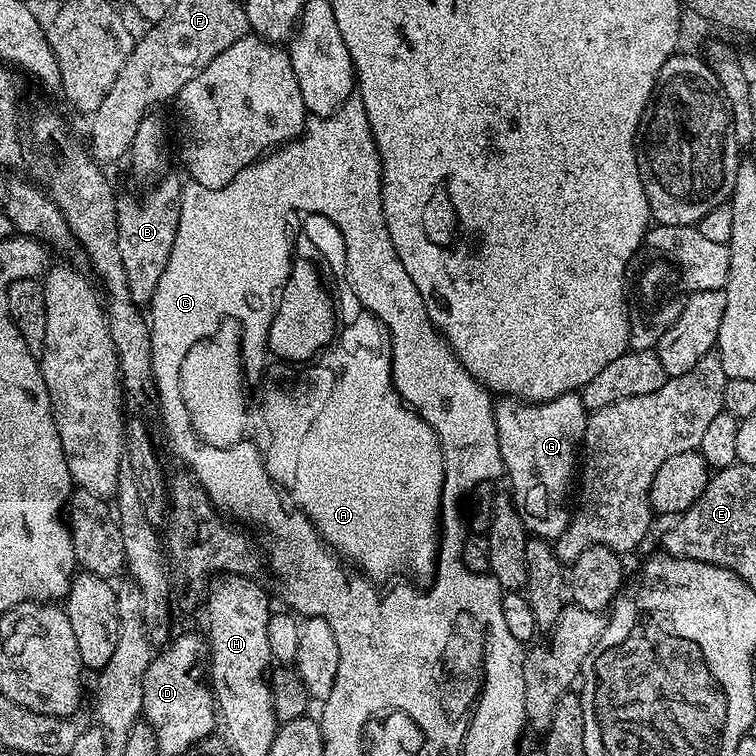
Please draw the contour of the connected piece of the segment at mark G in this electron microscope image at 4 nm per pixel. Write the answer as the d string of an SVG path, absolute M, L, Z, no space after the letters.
M568 392L552 400L529 402L503 397L493 407L499 452L510 480L510 495L525 528L537 539L555 540L571 520L568 492L574 482L578 451L588 411L579 393Z

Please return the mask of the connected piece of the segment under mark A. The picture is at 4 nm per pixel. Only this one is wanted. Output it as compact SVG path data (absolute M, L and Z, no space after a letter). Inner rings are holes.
M356 320L352 328L344 332L344 344L338 345L334 354L322 358L320 368L312 372L310 379L300 380L300 384L290 390L262 392L262 402L262 418L272 424L272 445L268 447L272 456L268 456L268 468L272 468L272 476L276 476L280 484L288 484L288 488L292 488L292 496L296 496L296 500L300 500L300 504L304 504L304 508L312 512L312 520L316 520L318 534L325 544L349 565L357 564L361 568L357 569L373 582L388 580L391 576L402 575L403 572L409 572L412 576L431 577L436 570L440 538L440 499L444 481L442 446L432 427L416 412L406 410L400 396L392 396L392 388L388 388L388 336L384 336L384 328L380 328L376 320Z

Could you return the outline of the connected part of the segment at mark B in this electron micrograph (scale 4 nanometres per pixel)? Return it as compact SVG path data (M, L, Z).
M163 176L141 198L140 204L120 202L116 206L118 254L122 254L122 270L126 272L130 298L137 306L147 305L151 301L158 278L162 276L162 270L165 269L170 250L174 246L174 234L178 232L182 180L176 176Z

